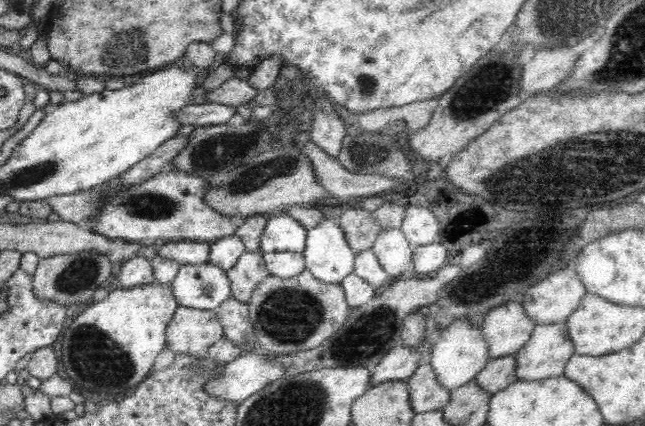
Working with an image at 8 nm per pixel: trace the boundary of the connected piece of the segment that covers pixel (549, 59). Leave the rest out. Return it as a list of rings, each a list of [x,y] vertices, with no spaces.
[[[590,35],[572,46],[536,50],[534,57],[521,70],[518,97],[525,101],[542,90],[555,88],[572,72],[582,52],[591,49],[596,42]]]

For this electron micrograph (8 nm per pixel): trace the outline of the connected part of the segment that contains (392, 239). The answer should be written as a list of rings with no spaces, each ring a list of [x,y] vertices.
[[[400,229],[380,233],[371,250],[382,269],[393,279],[405,276],[412,269],[414,250]]]

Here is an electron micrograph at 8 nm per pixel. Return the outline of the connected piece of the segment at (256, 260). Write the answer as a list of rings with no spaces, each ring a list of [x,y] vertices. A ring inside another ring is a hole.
[[[247,251],[240,256],[238,263],[227,271],[227,277],[231,282],[231,296],[248,303],[253,290],[270,275],[262,252]]]

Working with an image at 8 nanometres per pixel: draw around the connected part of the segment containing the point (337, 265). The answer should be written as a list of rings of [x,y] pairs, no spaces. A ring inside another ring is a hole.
[[[324,220],[306,233],[305,268],[322,282],[341,284],[353,273],[355,257],[338,220]]]

